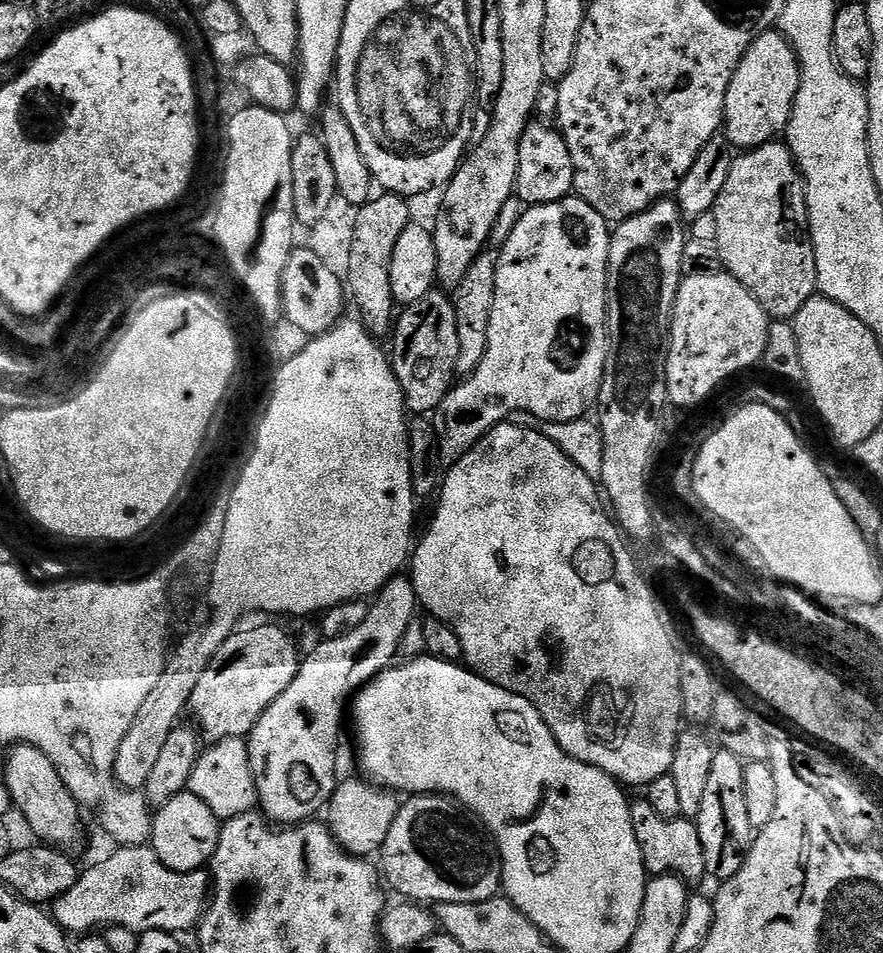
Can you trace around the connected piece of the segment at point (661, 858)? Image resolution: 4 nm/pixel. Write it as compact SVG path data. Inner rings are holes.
M640 798L631 801L630 822L634 826L634 838L638 838L645 873L652 876L679 876L685 882L705 879L706 854L702 854L702 838L698 834L695 819L684 819L681 815L662 818L662 814L650 806L648 799Z

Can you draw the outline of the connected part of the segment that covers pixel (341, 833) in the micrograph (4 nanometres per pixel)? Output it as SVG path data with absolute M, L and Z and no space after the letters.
M341 779L337 783L326 805L326 823L332 837L349 856L372 858L386 842L386 834L390 834L390 826L394 826L394 818L401 801L389 789L378 788L367 779L359 779Z

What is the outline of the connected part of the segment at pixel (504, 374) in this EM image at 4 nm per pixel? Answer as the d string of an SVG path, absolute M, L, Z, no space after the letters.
M573 194L564 200L549 204L534 204L525 207L518 226L514 226L514 234L506 238L506 242L498 250L496 262L496 289L494 290L494 310L490 310L490 330L488 331L488 345L482 362L472 371L472 375L461 379L452 391L442 398L442 402L431 417L434 430L438 434L438 454L441 465L457 464L473 446L478 443L491 428L503 424L515 412L525 412L541 422L570 422L579 420L585 415L588 407L597 403L600 394L600 383L604 377L604 367L608 357L608 259L612 245L612 232L608 221L594 210L585 200Z

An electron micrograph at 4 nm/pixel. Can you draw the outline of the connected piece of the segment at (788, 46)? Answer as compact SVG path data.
M769 30L759 36L746 50L746 54L738 62L734 70L734 78L726 90L724 103L723 135L727 136L729 144L736 150L751 150L761 148L763 144L771 144L776 136L788 127L788 119L794 106L794 98L800 85L800 63L792 43L779 30Z

